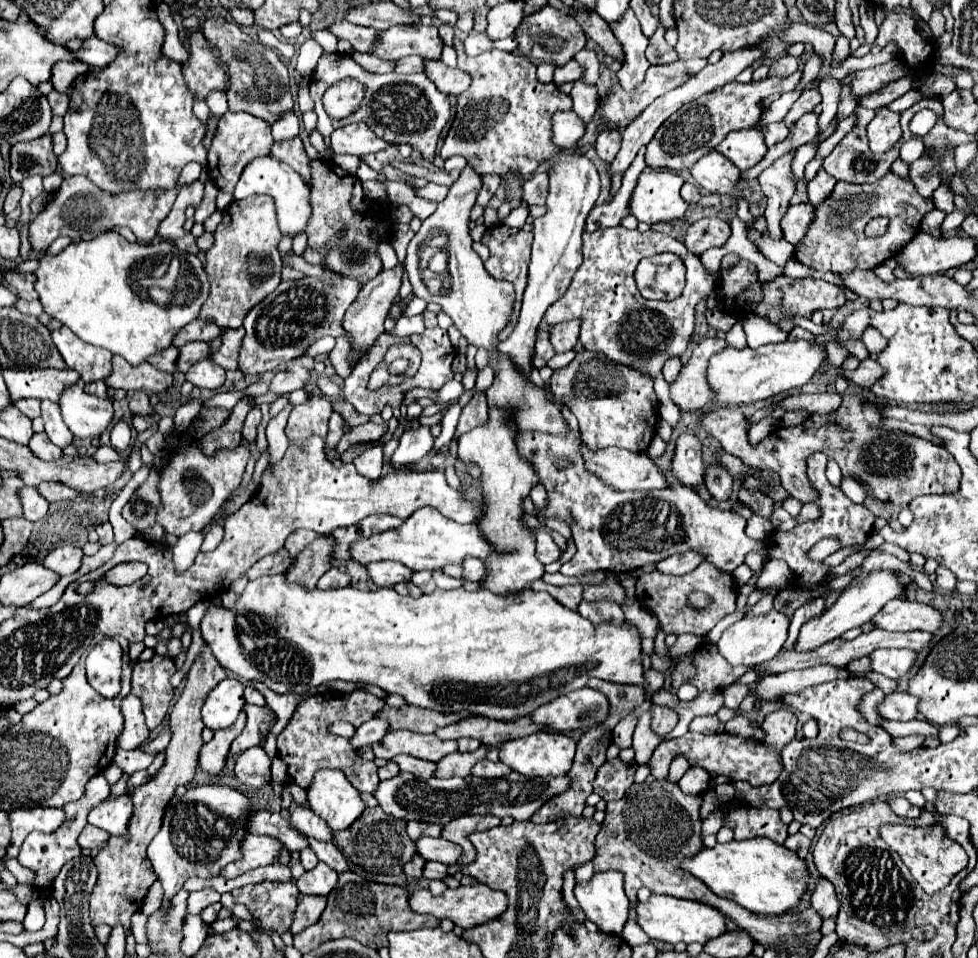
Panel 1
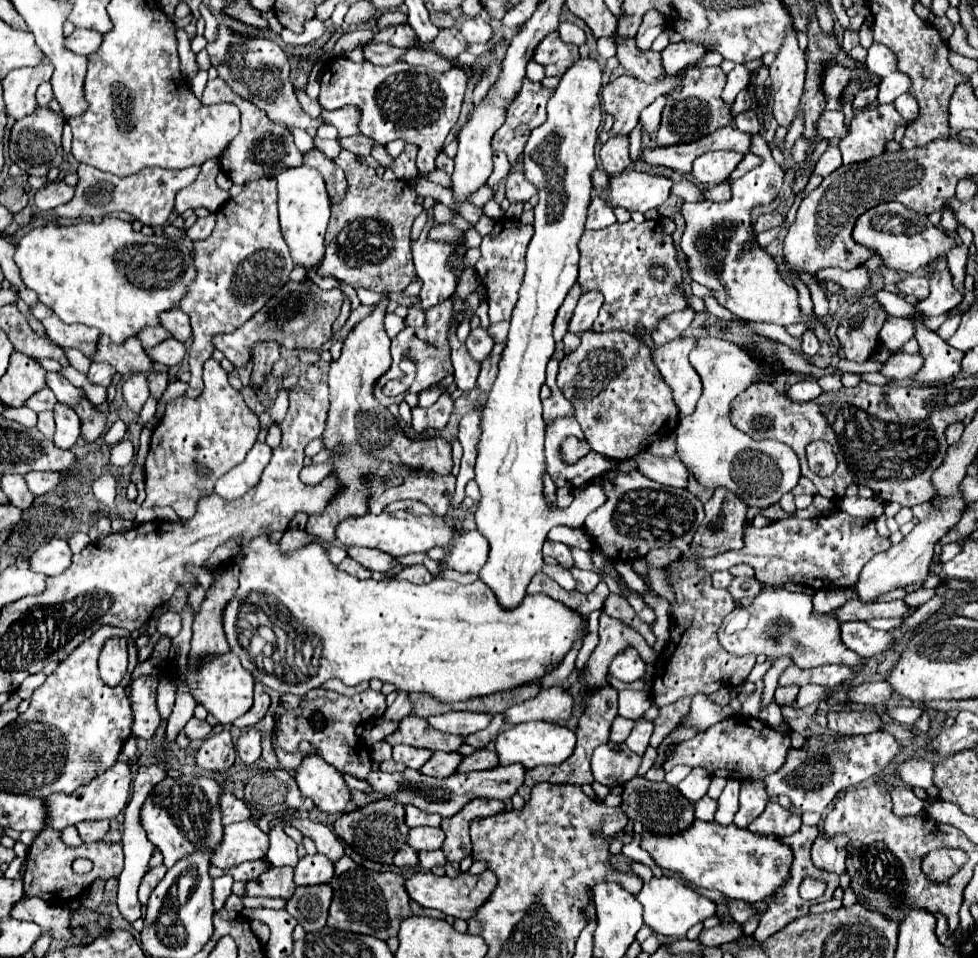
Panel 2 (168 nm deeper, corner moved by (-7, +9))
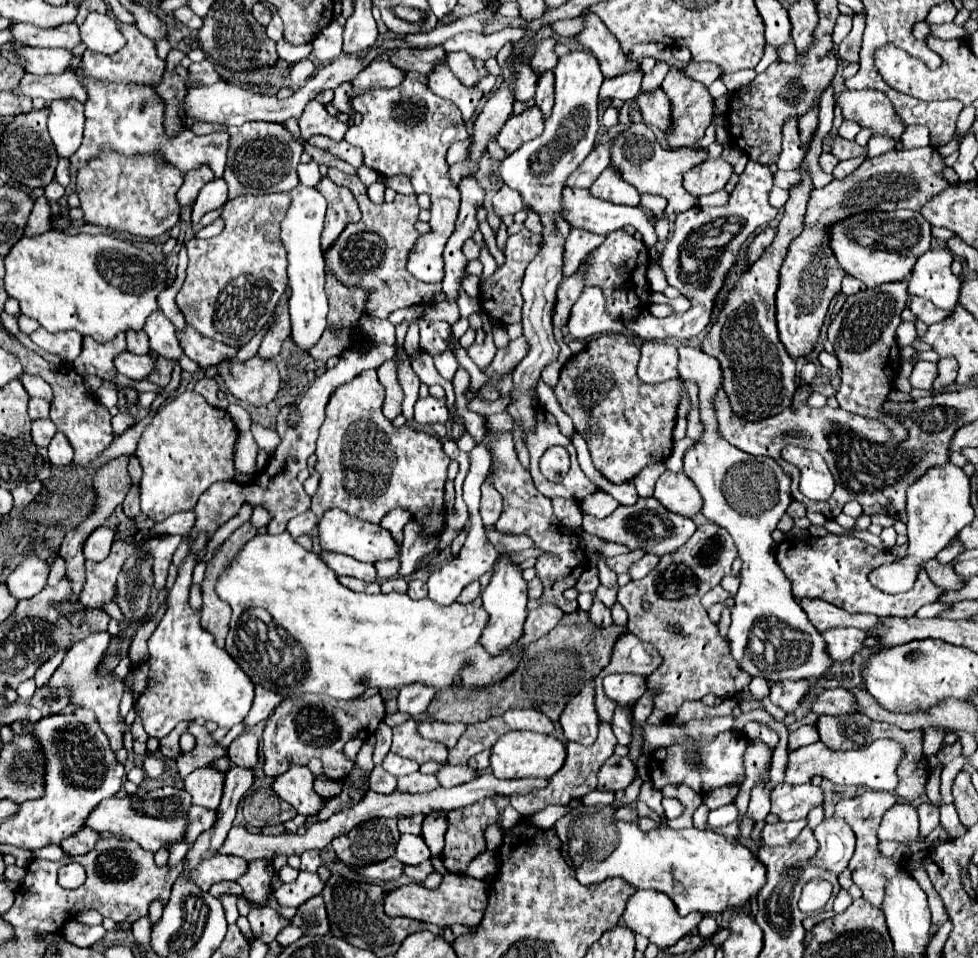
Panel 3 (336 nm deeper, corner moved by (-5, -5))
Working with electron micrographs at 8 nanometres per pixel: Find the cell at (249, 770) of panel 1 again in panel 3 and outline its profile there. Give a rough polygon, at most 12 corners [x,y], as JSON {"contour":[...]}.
{"contour":[[242,732],[228,758],[240,768],[258,762],[258,738]]}

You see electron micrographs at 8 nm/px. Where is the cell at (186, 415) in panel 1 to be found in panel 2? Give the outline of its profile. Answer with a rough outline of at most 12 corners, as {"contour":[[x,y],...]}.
{"contour":[[276,180],[244,184],[194,242],[190,388],[212,336],[288,282]]}

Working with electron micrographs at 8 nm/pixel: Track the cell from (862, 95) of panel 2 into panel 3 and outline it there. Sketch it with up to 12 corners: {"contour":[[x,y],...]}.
{"contour":[[844,120],[838,128],[842,138],[854,140],[860,132],[858,124]]}

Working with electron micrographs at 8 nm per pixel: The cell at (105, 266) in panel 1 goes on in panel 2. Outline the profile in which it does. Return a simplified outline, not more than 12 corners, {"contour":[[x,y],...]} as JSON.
{"contour":[[118,218],[28,230],[26,288],[124,342],[178,306],[192,250]]}

